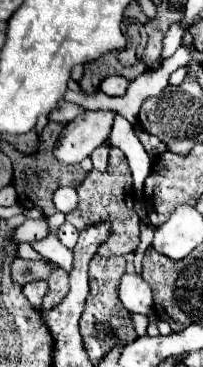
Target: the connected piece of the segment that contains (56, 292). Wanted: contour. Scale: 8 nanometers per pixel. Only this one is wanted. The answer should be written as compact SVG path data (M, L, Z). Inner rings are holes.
M35 261L35 269L37 269L35 279L45 279L45 281L49 281L49 293L45 295L47 309L57 307L57 303L61 303L61 299L63 299L63 297L67 295L67 291L69 291L67 273L65 273L63 269L51 271L51 269L49 269L45 263L41 263L41 261Z

